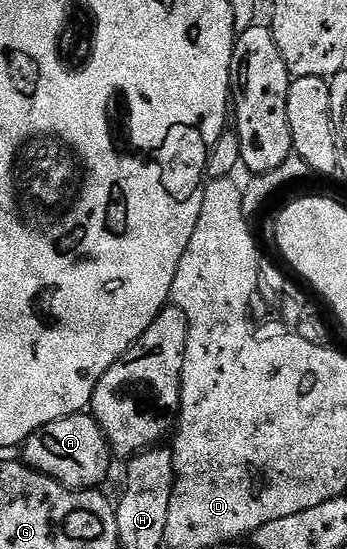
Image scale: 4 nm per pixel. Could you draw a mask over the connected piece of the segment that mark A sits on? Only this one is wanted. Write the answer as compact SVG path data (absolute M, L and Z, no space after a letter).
M90 412L74 413L65 419L57 419L38 429L21 446L21 460L30 469L51 477L70 489L93 489L102 486L111 469L113 454L107 437Z

